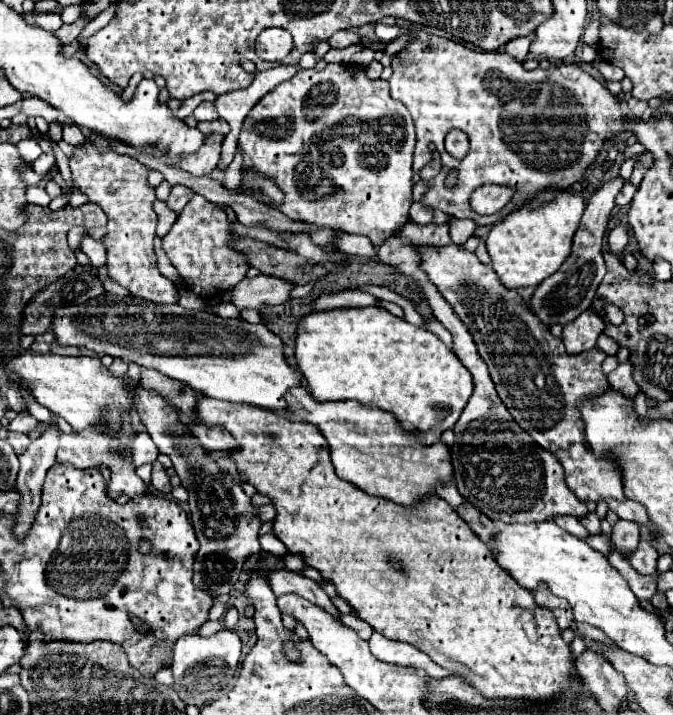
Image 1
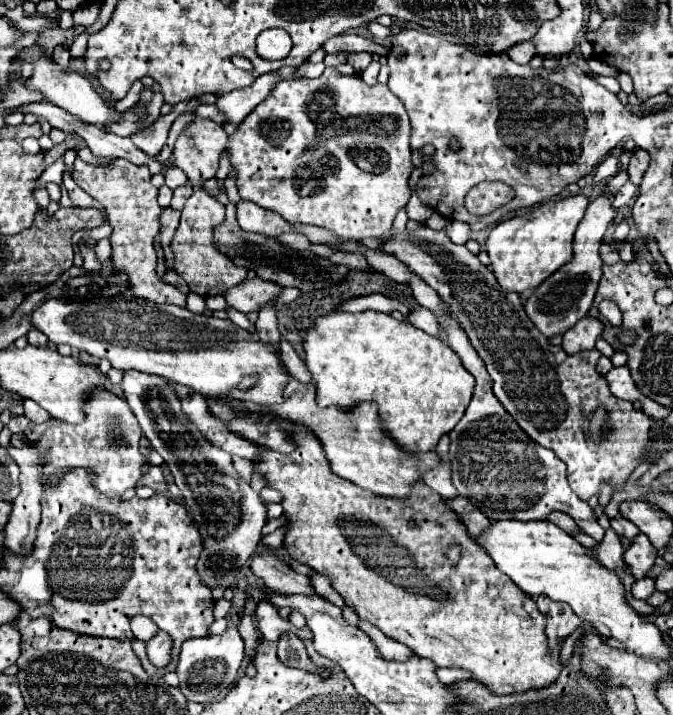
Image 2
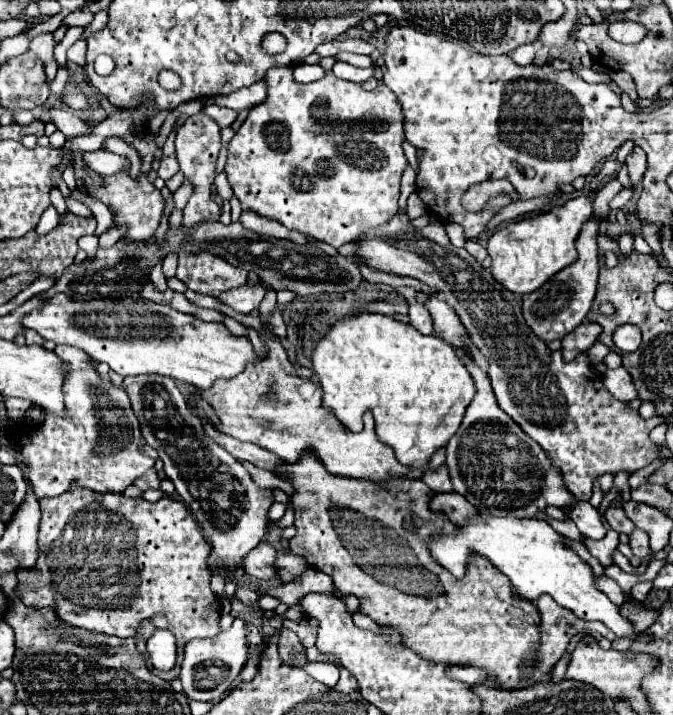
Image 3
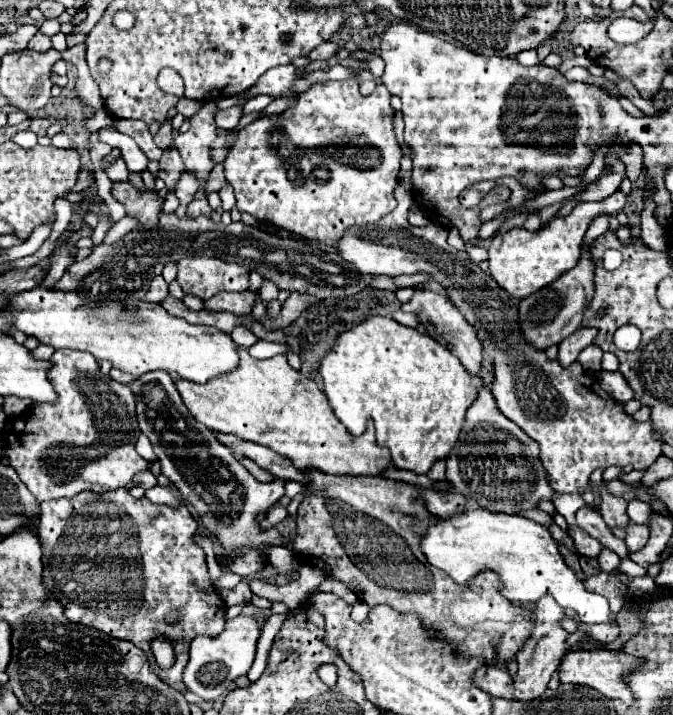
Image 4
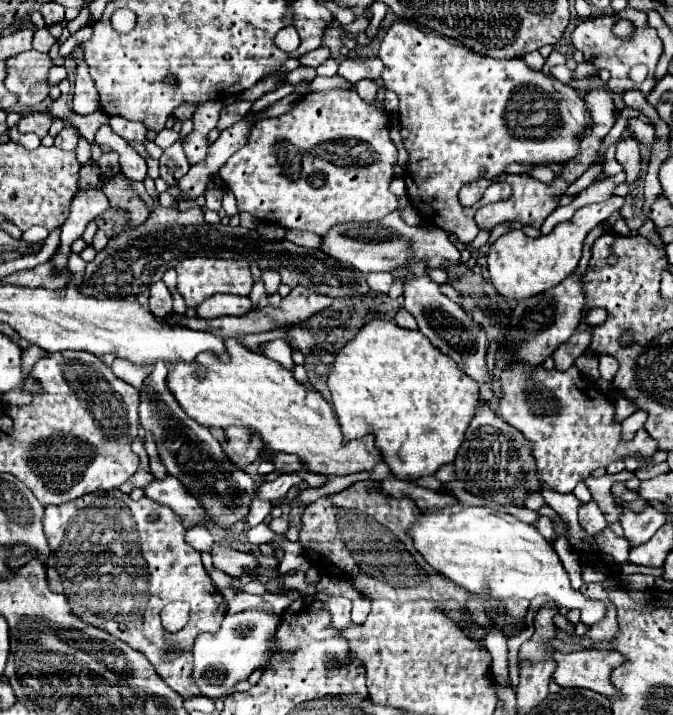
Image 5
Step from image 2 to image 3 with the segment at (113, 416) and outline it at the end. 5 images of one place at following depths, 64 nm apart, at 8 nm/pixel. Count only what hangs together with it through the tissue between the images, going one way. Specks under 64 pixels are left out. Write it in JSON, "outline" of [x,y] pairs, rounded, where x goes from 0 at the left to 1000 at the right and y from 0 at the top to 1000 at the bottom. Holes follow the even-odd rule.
{"outline":[[[83,484],[83,495],[104,512],[104,523],[95,534],[95,562],[101,571],[101,582],[77,582],[68,579],[65,590],[59,593],[33,593],[18,601],[18,613],[24,618],[27,610],[27,627],[33,632],[33,646],[42,649],[42,657],[36,657],[36,669],[48,674],[51,691],[56,697],[65,694],[86,694],[104,683],[107,674],[116,674],[119,680],[128,680],[140,688],[158,691],[172,688],[181,691],[205,666],[211,666],[220,655],[229,652],[229,641],[208,635],[208,593],[193,571],[193,559],[187,548],[158,531],[152,531],[143,520],[143,515],[134,509],[134,498],[116,487],[101,484]]]}

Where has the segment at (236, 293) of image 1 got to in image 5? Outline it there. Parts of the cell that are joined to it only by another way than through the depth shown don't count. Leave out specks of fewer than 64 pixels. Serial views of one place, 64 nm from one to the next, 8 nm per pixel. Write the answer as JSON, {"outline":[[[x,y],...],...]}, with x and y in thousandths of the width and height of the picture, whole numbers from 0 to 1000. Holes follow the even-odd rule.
{"outline":[[[321,411],[303,420],[294,428],[294,442],[321,445],[321,442],[363,442],[371,436],[368,414],[345,414],[345,411]]]}

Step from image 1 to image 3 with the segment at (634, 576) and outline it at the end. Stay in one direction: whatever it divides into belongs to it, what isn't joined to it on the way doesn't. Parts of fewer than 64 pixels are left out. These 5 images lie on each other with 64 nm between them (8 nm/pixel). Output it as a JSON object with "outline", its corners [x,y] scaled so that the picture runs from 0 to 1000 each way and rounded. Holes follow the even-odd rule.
{"outline":[[[903,741],[903,747],[900,747],[895,755],[877,755],[877,752],[871,752],[868,761],[871,761],[871,766],[877,769],[877,775],[880,775],[883,780],[889,780],[897,794],[903,794],[903,792],[912,789],[912,786],[909,786],[909,772],[918,769],[918,766],[915,766],[918,758],[921,758],[921,755],[918,755],[918,747],[915,747],[912,741]],[[948,814],[948,817],[939,822],[939,836],[942,836],[945,842],[954,842],[954,839],[966,831],[966,825],[969,825],[969,814]]]}

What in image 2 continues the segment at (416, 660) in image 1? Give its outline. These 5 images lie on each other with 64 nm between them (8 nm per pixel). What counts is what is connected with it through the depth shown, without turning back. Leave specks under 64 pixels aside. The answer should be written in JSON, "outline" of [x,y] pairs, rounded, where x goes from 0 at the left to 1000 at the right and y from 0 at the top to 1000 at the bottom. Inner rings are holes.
{"outline":[[[535,870],[535,878],[550,890],[550,895],[556,898],[559,909],[565,912],[565,917],[568,917],[571,923],[603,926],[603,923],[609,923],[609,920],[615,917],[615,912],[612,912],[606,903],[600,903],[600,901],[594,901],[594,898],[577,892],[577,890],[571,890],[559,876],[553,876],[553,873],[547,873],[547,870]],[[648,934],[648,945],[660,957],[681,954],[681,951],[695,951],[698,948],[698,943],[692,937],[684,937],[684,934]]]}

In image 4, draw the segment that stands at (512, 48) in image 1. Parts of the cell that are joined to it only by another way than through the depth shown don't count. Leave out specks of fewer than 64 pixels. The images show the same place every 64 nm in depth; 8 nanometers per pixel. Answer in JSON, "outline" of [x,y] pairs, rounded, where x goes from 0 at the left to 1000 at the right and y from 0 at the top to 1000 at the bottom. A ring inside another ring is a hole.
{"outline":[[[779,70],[779,73],[770,73],[770,76],[764,78],[764,84],[773,87],[773,90],[779,90],[779,92],[793,92],[793,90],[802,87],[799,78],[796,78],[796,70]]]}

